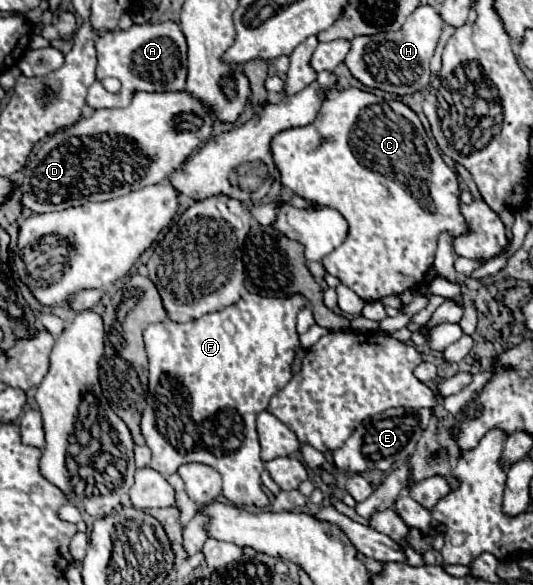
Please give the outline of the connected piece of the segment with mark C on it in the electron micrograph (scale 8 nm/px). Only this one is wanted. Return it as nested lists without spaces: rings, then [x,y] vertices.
[[[348,88],[348,90],[336,92],[334,96],[330,96],[330,98],[324,100],[324,104],[322,104],[322,108],[320,108],[320,112],[318,112],[318,116],[316,116],[316,120],[312,124],[280,132],[272,140],[272,156],[274,156],[274,162],[276,162],[276,168],[280,172],[280,180],[282,180],[284,188],[290,188],[294,194],[298,194],[298,196],[302,196],[302,198],[306,198],[310,202],[336,208],[348,220],[350,232],[348,232],[346,242],[340,248],[336,248],[332,254],[328,254],[322,260],[322,264],[324,264],[324,268],[326,268],[328,274],[340,278],[342,284],[346,284],[348,288],[352,288],[366,302],[380,300],[382,296],[388,296],[388,294],[400,294],[400,292],[404,292],[408,288],[418,286],[424,280],[424,274],[428,272],[428,268],[434,262],[438,234],[444,232],[444,230],[448,230],[452,236],[458,236],[458,234],[462,234],[462,232],[468,230],[468,226],[466,226],[466,222],[464,222],[464,218],[460,214],[460,206],[458,206],[458,194],[460,194],[458,192],[458,178],[452,172],[452,168],[448,168],[446,162],[442,160],[436,142],[426,136],[426,130],[424,130],[420,118],[416,116],[416,112],[412,108],[408,108],[404,102],[398,102],[398,100],[378,102],[374,98],[374,94],[368,94],[366,90],[360,90],[360,88]]]

